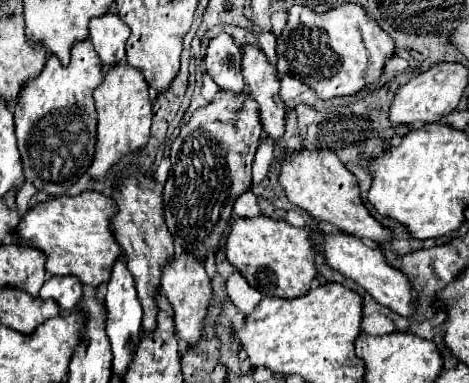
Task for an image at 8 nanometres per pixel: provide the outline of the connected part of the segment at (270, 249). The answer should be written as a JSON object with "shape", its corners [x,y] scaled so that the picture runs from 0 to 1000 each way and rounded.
{"shape":[[[561,559],[544,569],[505,569],[493,585],[493,606],[480,632],[488,689],[561,773],[591,778],[638,778],[659,762],[659,742],[676,710],[672,663],[676,658],[650,595],[629,595],[608,574],[582,574]]]}

